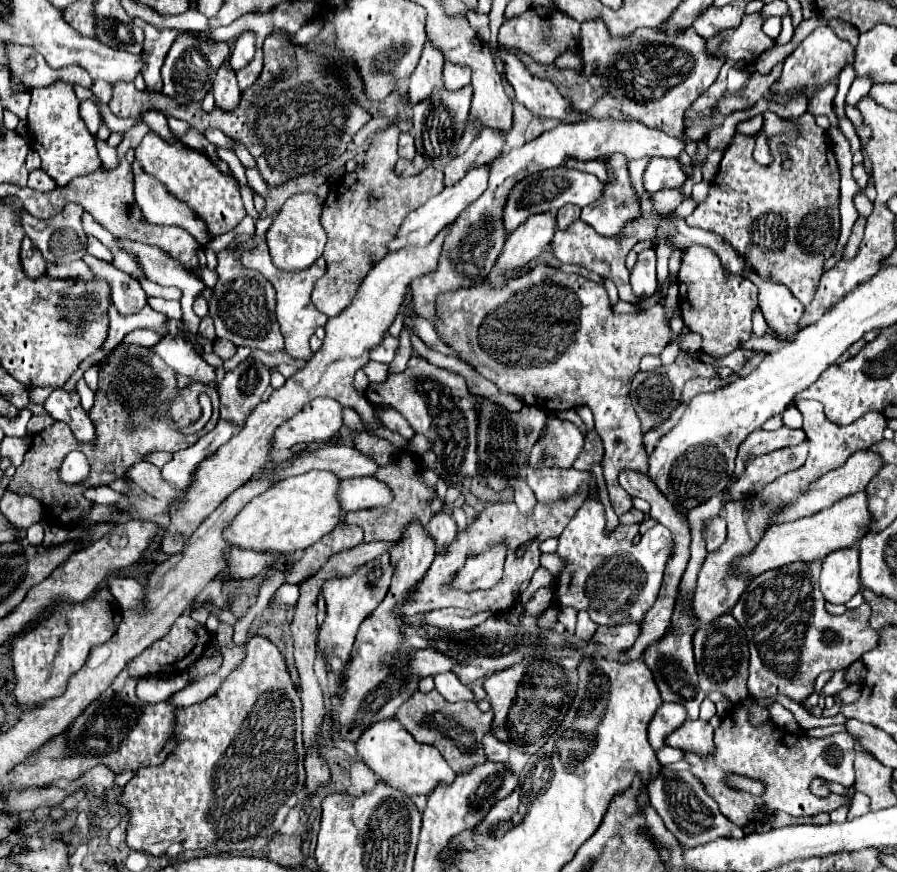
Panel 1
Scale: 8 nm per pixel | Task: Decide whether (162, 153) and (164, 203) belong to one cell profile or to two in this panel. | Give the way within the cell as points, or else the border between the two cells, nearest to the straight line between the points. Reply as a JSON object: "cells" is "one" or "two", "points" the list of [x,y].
{"cells":"two","points":[[135,161],[138,161],[140,168],[147,175],[153,176],[174,198],[181,200],[181,203],[187,204],[191,211]]}

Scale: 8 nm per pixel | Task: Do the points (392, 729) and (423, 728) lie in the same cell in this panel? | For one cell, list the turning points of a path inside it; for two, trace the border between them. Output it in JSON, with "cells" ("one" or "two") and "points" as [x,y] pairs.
{"cells":"two","points":[[395,717],[418,742],[435,746],[446,759],[450,768],[456,773]]}

